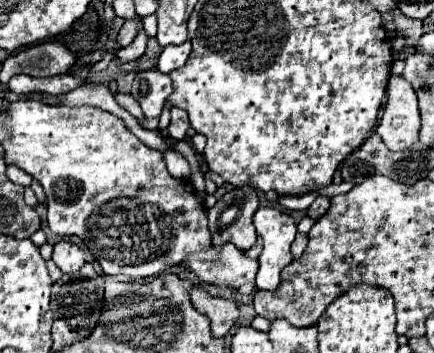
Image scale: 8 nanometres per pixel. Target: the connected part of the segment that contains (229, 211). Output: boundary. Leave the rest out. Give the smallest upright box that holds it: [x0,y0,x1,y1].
[207,185,259,251]

